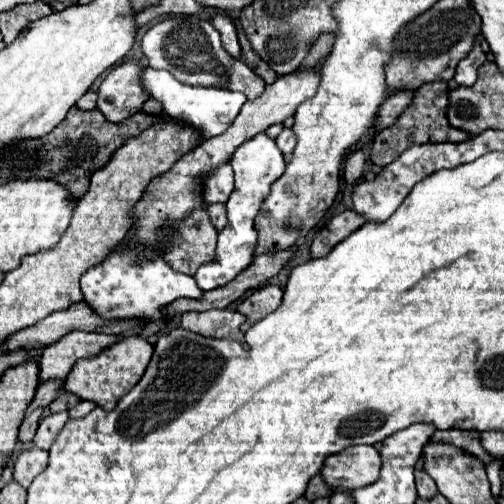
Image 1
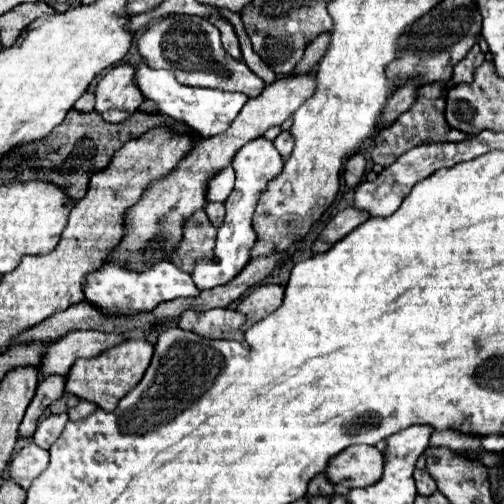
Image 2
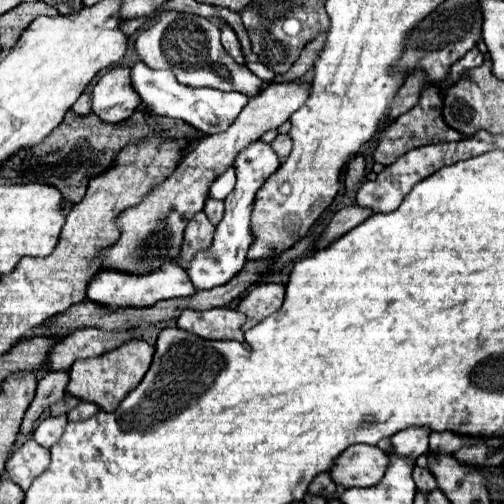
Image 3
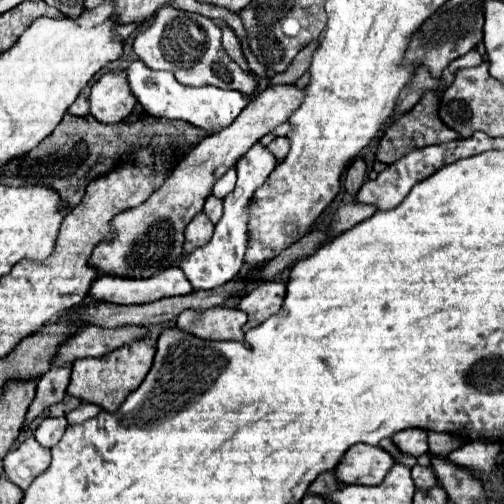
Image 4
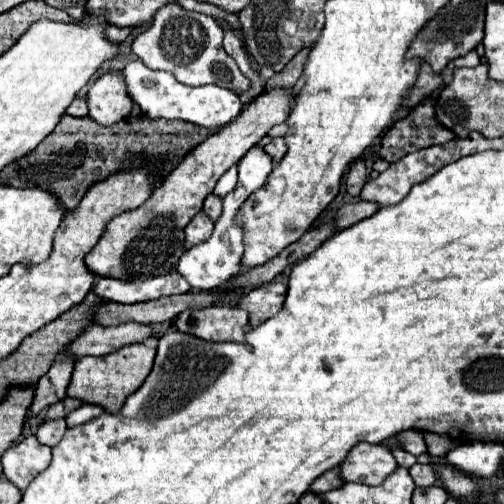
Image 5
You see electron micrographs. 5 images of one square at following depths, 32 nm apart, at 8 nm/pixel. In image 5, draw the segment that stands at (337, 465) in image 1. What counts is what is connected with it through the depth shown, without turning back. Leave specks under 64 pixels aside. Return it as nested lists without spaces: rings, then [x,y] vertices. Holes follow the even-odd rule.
[[[356,444],[348,458],[340,464],[340,476],[344,482],[360,482],[378,486],[396,468],[392,452],[382,444]]]

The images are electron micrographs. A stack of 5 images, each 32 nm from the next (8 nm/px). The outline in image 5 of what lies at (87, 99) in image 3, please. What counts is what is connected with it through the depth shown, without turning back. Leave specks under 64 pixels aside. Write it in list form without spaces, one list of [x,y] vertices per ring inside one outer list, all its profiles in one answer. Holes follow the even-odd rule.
[[[76,98],[76,100],[68,106],[66,114],[70,114],[70,116],[88,116],[88,104],[86,104],[86,98]]]

